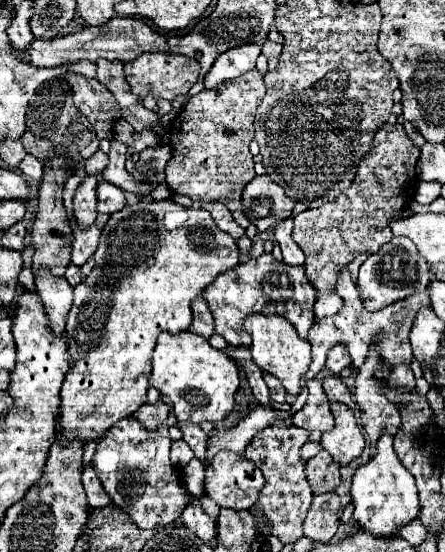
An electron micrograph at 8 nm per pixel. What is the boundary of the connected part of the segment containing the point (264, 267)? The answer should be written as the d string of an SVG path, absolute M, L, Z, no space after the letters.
M262 254L224 274L218 274L218 278L214 278L214 282L202 290L202 296L216 320L216 334L220 334L230 346L250 346L250 338L244 330L244 320L250 314L284 316L304 340L308 340L308 330L314 322L312 306L316 290L310 286L304 266L288 266L286 262L276 260L272 254Z

